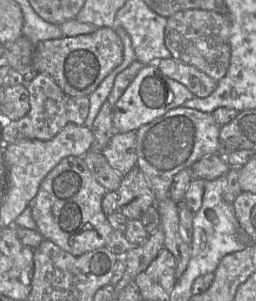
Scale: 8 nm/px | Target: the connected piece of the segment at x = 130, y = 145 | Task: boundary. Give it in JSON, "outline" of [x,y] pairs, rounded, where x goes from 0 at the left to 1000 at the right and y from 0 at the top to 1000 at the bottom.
{"outline":[[[445,442],[398,512],[445,565],[473,581],[496,578],[535,551],[531,442]]]}

